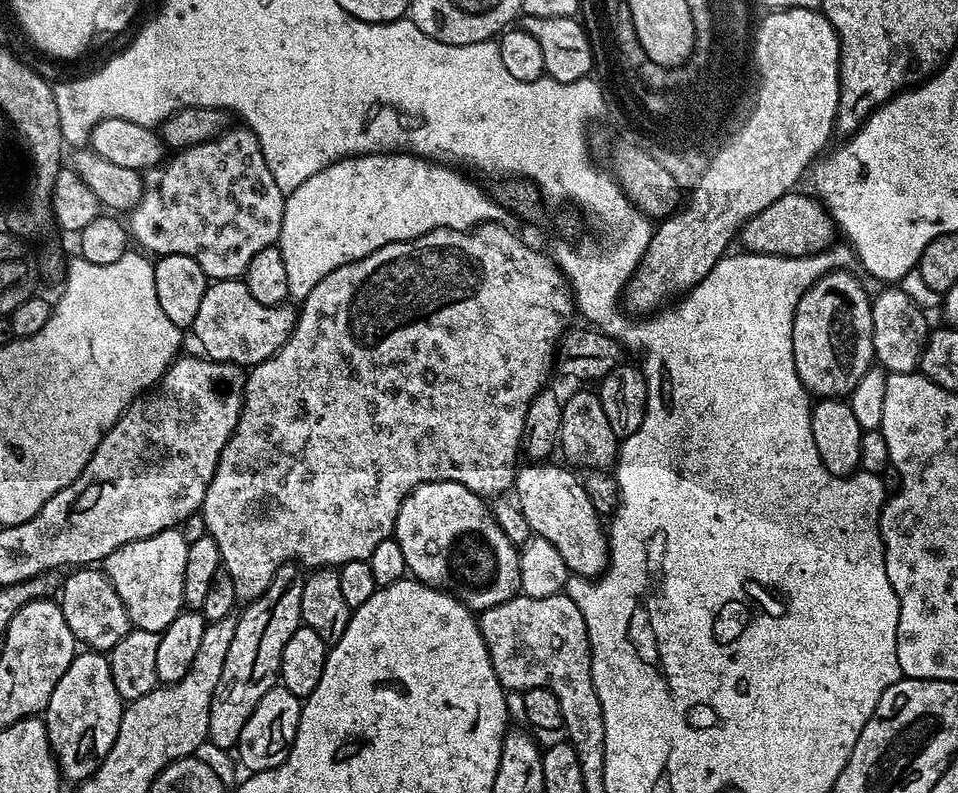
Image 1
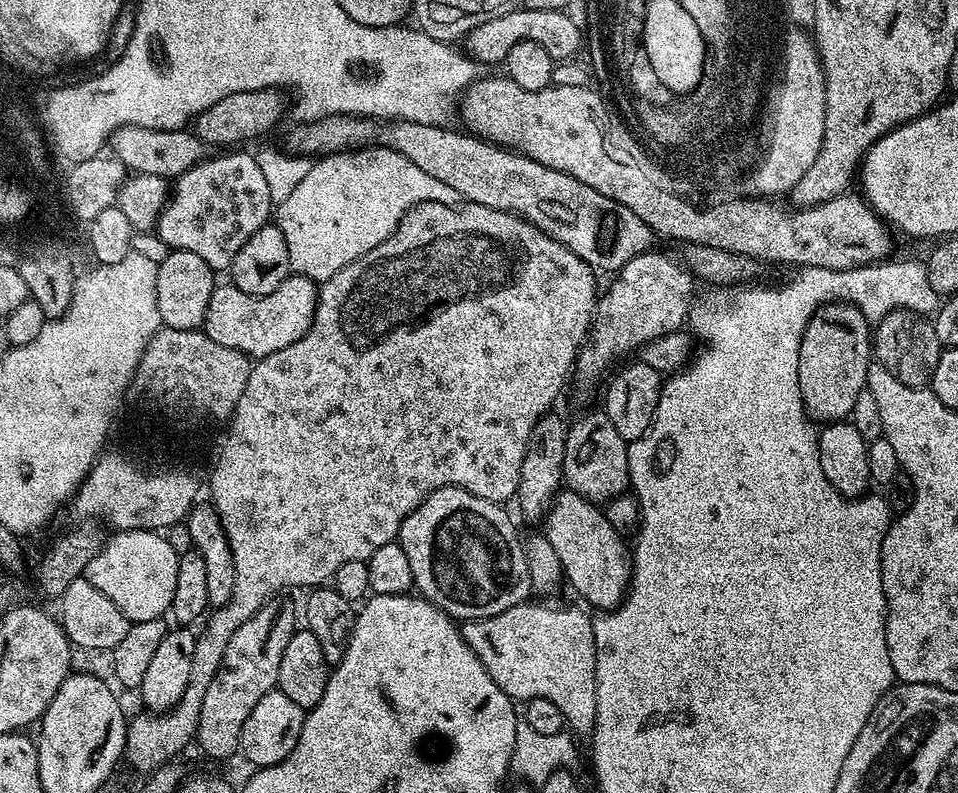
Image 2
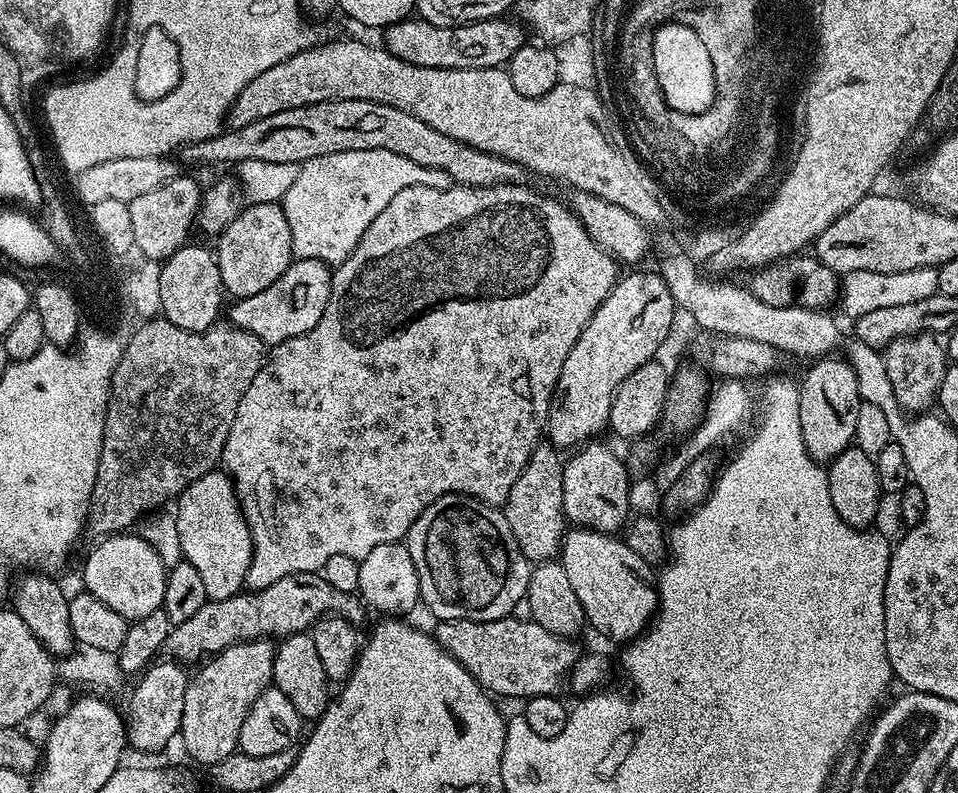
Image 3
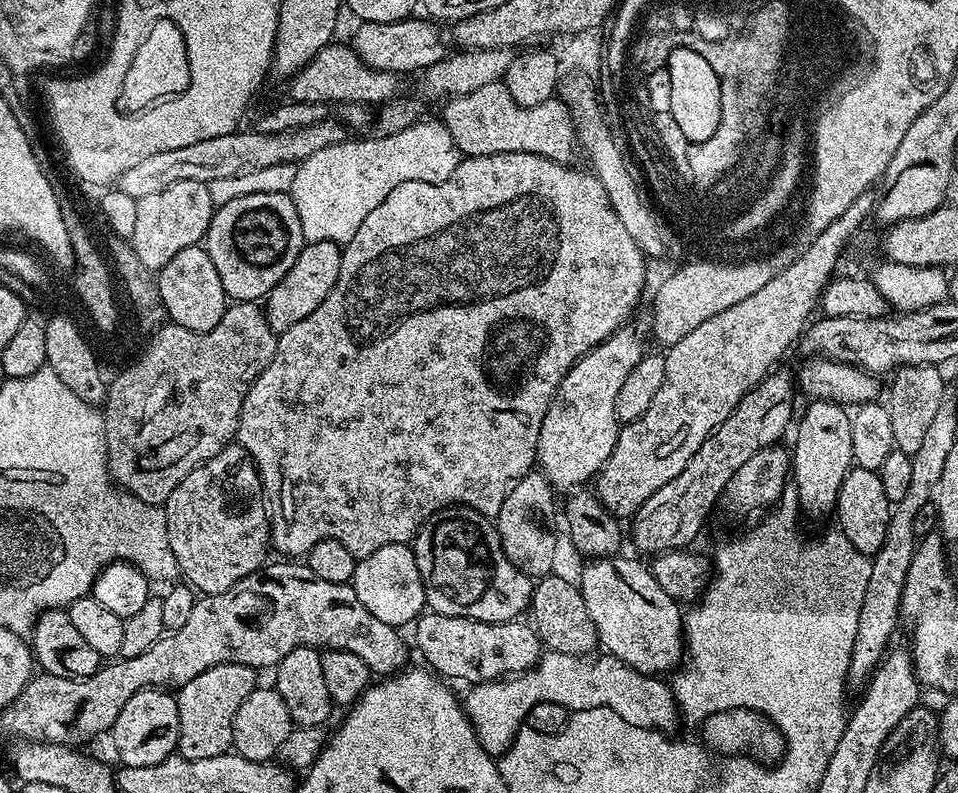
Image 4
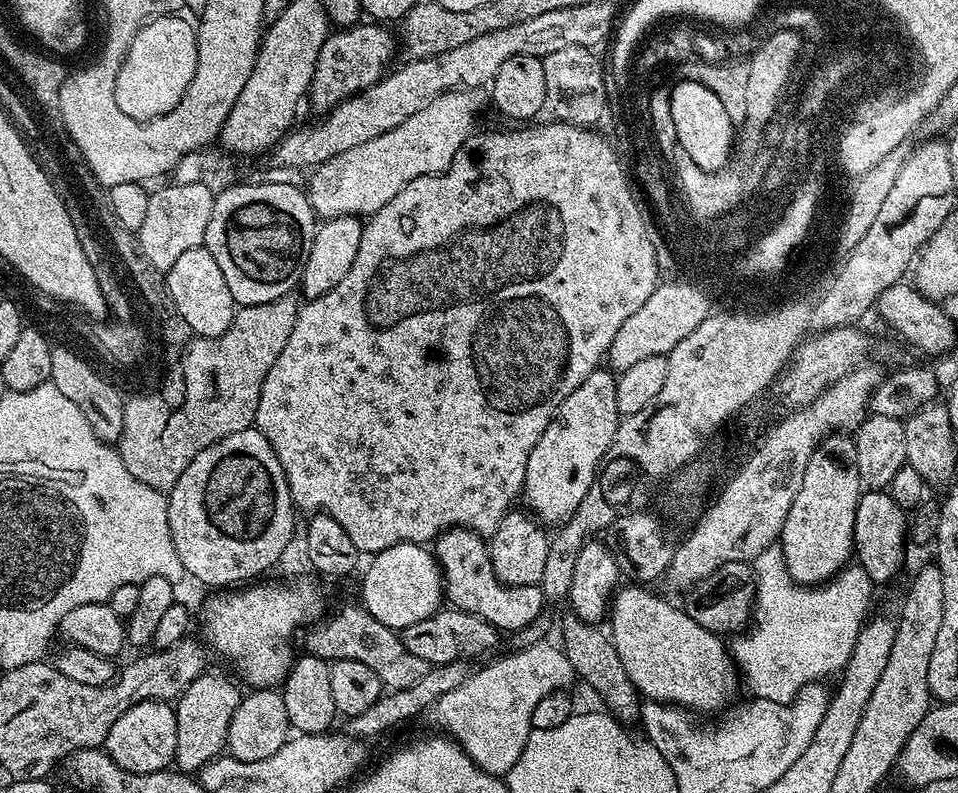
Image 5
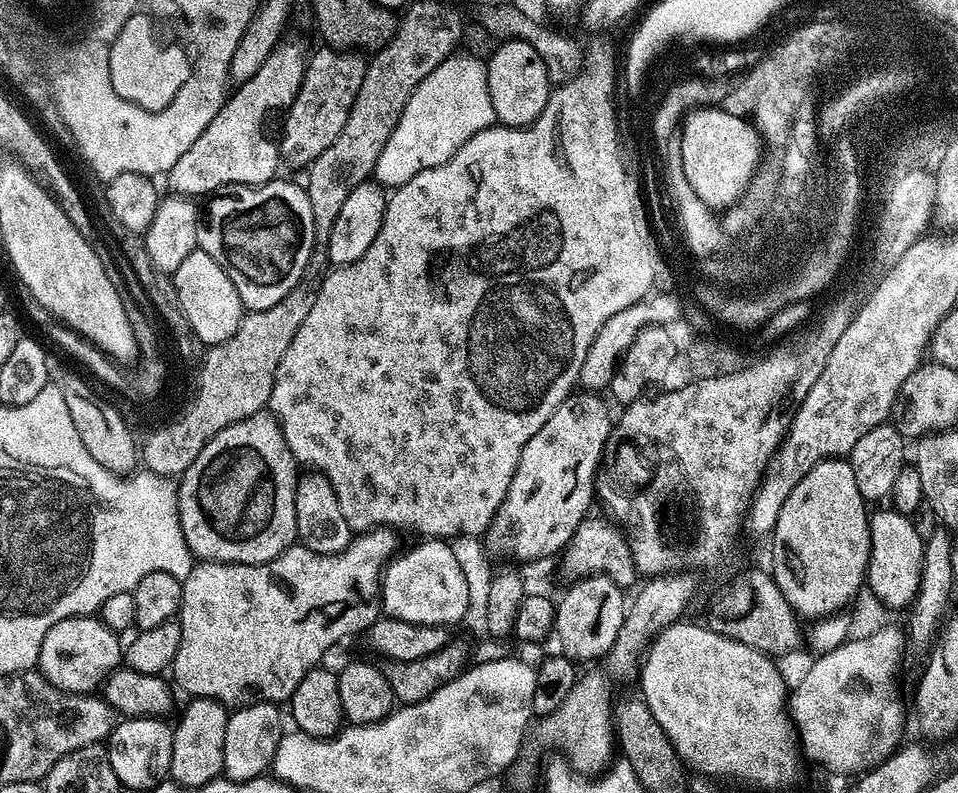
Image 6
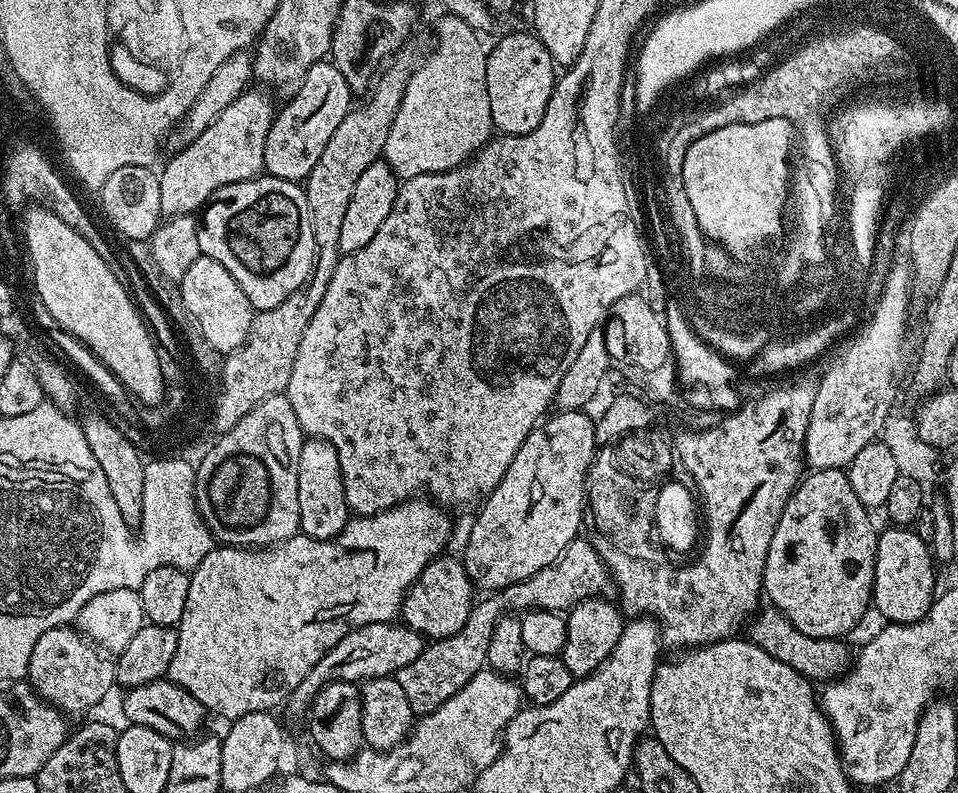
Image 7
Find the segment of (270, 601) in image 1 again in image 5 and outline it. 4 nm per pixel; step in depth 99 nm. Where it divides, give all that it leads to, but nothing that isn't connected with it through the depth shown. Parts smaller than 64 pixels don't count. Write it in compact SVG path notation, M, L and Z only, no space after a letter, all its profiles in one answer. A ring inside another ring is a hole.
M200 676L190 682L190 686L180 695L179 700L175 701L178 742L174 764L185 774L199 773L201 768L206 767L228 747L230 718L234 718L234 710L238 710L242 699L241 685L229 676Z

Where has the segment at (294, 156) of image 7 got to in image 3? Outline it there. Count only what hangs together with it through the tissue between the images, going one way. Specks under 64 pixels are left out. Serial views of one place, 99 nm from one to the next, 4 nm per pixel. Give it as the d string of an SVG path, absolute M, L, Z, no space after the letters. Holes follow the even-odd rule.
M409 18L383 29L382 44L398 58L423 68L504 68L508 59L526 43L525 29L515 19L508 19L493 18L469 24L438 26L419 18Z

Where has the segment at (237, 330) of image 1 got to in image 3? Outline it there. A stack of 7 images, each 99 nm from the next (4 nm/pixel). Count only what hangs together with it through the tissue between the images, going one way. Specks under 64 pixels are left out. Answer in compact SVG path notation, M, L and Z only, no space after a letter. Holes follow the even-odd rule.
M293 259L292 265L274 282L270 282L262 294L239 297L233 303L236 305L227 309L227 319L234 327L254 334L265 346L275 346L290 338L298 338L318 326L322 310L326 310L326 302L330 302L332 274L333 269L321 260Z

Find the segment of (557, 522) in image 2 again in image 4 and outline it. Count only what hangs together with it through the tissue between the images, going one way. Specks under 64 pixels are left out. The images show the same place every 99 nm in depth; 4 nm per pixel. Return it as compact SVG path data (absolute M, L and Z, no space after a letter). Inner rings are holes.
M624 555L589 559L578 579L590 622L594 622L600 639L599 647L647 676L671 673L686 650L681 605L658 586L651 567L643 559L631 560Z

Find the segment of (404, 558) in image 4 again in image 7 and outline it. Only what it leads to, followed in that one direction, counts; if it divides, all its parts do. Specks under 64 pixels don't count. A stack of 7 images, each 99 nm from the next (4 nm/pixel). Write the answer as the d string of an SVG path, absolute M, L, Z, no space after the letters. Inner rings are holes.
M441 554L430 561L426 570L418 574L418 578L404 596L403 623L429 641L450 638L450 634L458 634L466 618L470 618L470 610L474 603L474 595L472 596L474 585L466 574L463 559L456 557L455 560L448 555Z

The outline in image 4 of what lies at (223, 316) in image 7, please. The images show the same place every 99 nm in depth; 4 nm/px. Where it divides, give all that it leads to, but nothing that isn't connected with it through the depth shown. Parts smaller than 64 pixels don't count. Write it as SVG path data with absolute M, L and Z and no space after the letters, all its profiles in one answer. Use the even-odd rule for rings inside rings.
M207 247L187 248L174 254L166 266L158 269L156 276L161 300L171 323L195 332L209 332L222 322L222 314L229 306L228 295L224 292L222 278L218 278L218 270L214 270L214 262L210 262Z

